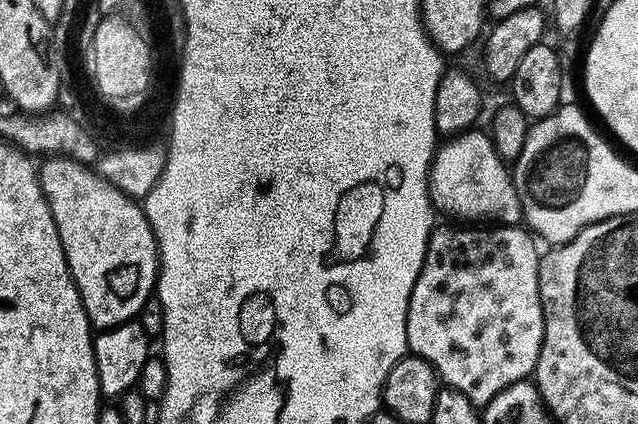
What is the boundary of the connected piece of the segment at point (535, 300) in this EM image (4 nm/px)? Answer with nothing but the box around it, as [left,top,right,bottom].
[406,224,544,408]

